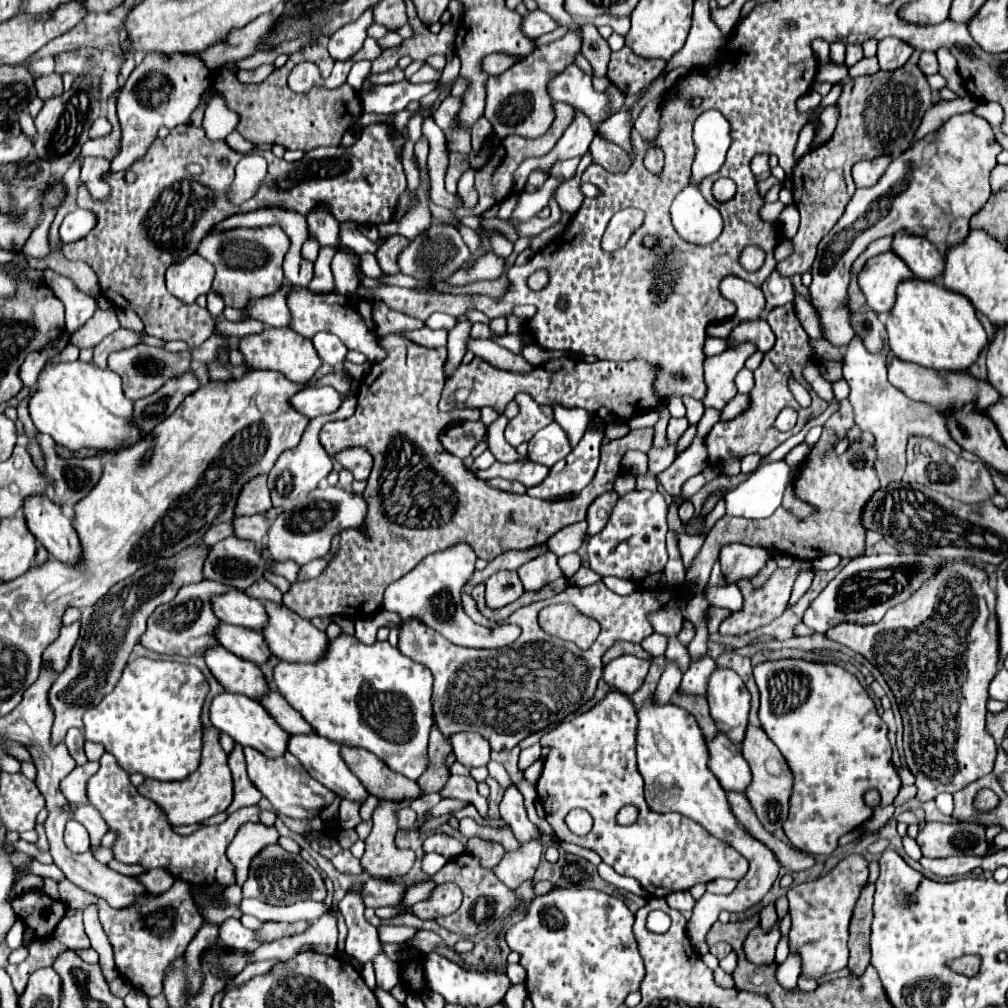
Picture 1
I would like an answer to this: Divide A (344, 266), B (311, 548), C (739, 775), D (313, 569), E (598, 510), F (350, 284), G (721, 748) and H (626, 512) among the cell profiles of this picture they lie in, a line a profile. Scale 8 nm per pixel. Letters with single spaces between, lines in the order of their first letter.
A F
B
C G
D
E
H

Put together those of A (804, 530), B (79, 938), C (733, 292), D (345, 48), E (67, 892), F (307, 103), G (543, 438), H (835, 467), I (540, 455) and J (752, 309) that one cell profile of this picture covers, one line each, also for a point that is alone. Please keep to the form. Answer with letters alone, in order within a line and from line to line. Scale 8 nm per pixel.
A H
B
C J
D
E
F
G I

